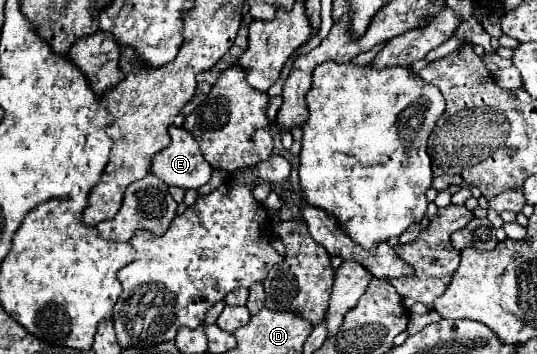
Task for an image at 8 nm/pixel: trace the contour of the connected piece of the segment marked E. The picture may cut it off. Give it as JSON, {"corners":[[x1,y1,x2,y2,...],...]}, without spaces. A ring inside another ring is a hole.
{"corners":[[168,127,172,143,154,155,150,173,166,185,182,189,198,189,212,175,210,163,202,157,196,139,184,127]]}

